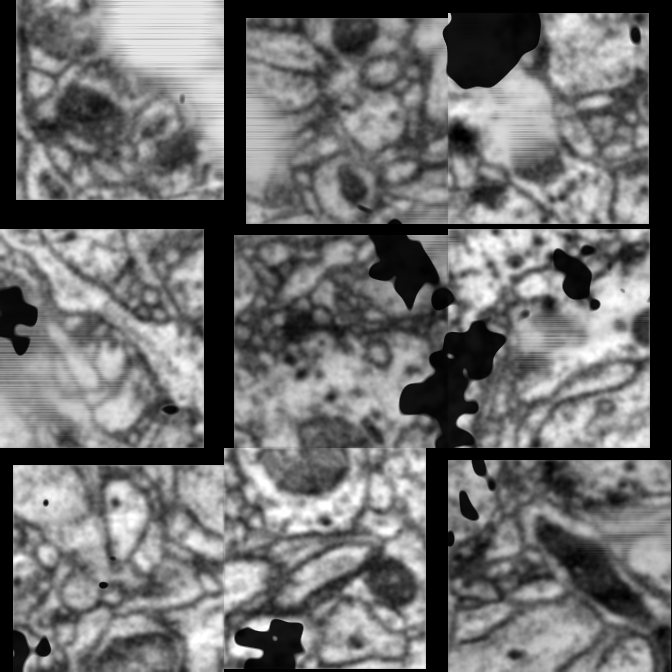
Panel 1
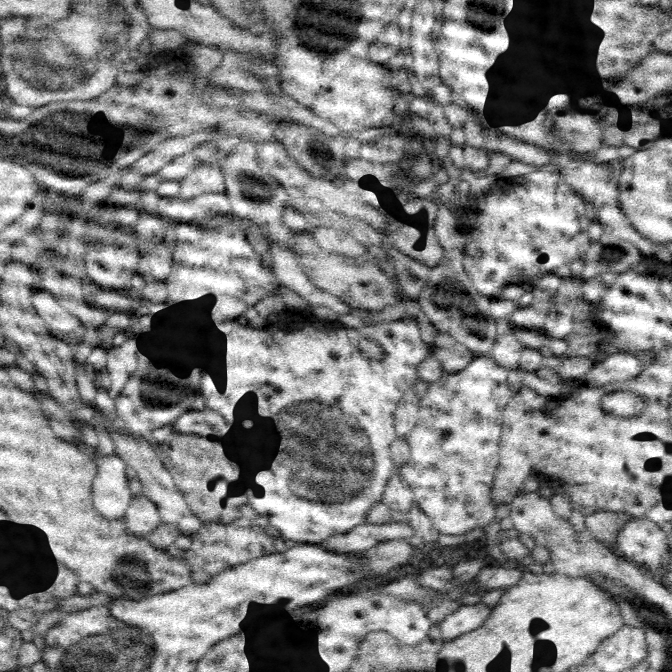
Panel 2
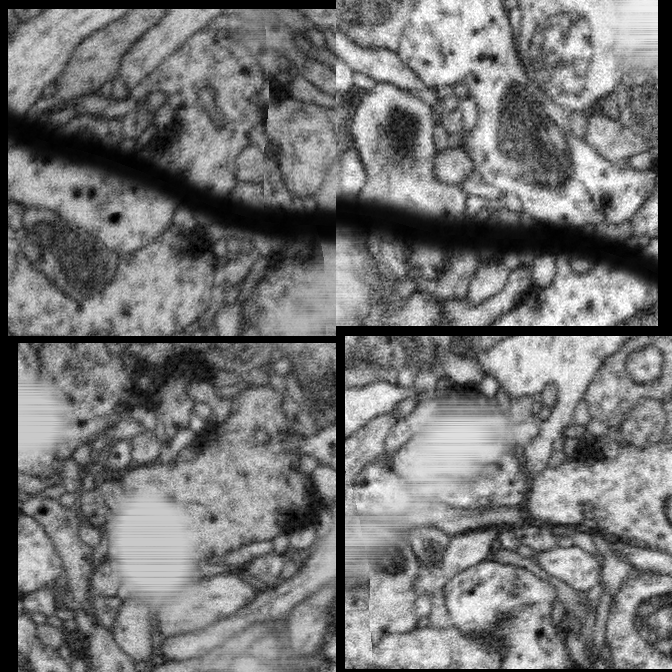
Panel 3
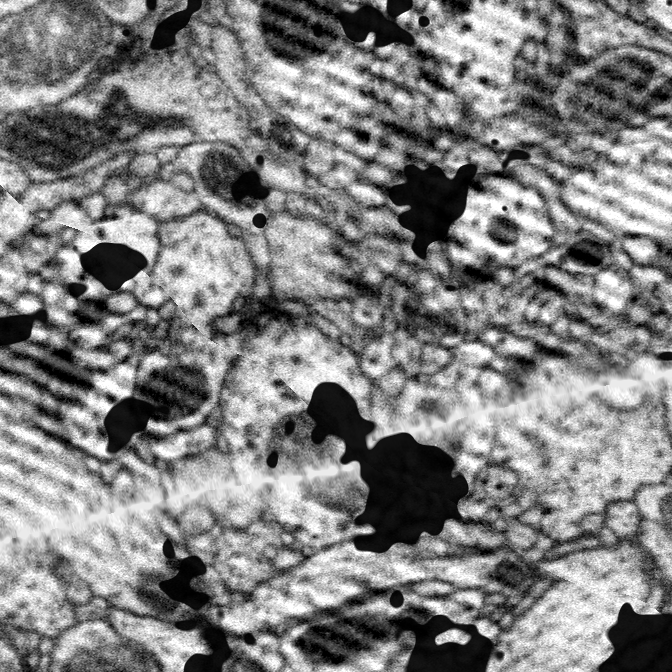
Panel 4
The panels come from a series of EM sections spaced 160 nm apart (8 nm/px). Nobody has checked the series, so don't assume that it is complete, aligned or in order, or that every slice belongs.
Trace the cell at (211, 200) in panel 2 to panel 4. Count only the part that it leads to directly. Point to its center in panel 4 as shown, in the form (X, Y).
(163, 200)

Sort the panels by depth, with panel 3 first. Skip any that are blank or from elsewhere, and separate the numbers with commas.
3, 1, 2, 4

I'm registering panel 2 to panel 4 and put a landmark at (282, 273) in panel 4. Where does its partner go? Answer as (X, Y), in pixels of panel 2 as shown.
(305, 279)

